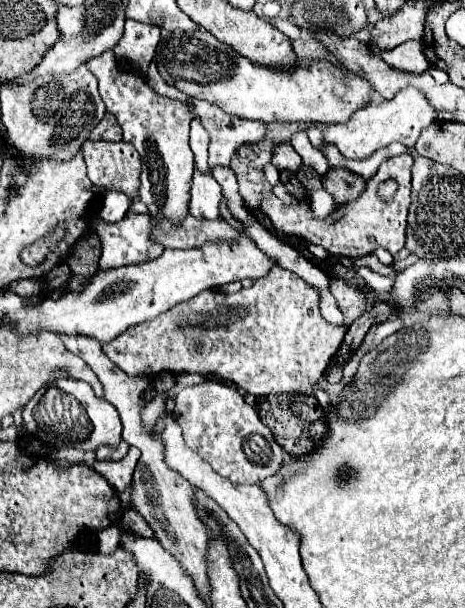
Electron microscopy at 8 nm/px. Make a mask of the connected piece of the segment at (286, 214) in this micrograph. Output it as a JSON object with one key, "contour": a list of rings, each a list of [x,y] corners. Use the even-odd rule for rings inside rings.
{"contour":[[[410,155],[390,157],[388,161],[384,161],[380,165],[376,174],[368,181],[366,191],[356,201],[350,201],[348,205],[334,209],[326,219],[314,219],[310,205],[306,201],[294,201],[290,207],[286,207],[274,193],[264,193],[260,209],[266,217],[270,217],[272,225],[278,233],[298,235],[298,237],[306,239],[308,243],[322,245],[332,255],[352,257],[352,259],[370,255],[372,243],[368,241],[368,237],[374,237],[376,247],[382,247],[394,255],[404,247],[404,239],[406,239],[404,231],[406,231],[406,215],[408,215],[408,207],[410,207],[410,167],[412,167]],[[390,177],[394,177],[398,181],[400,189],[392,203],[384,203],[382,199],[378,199],[376,189],[378,189],[380,181],[386,181]]]}

